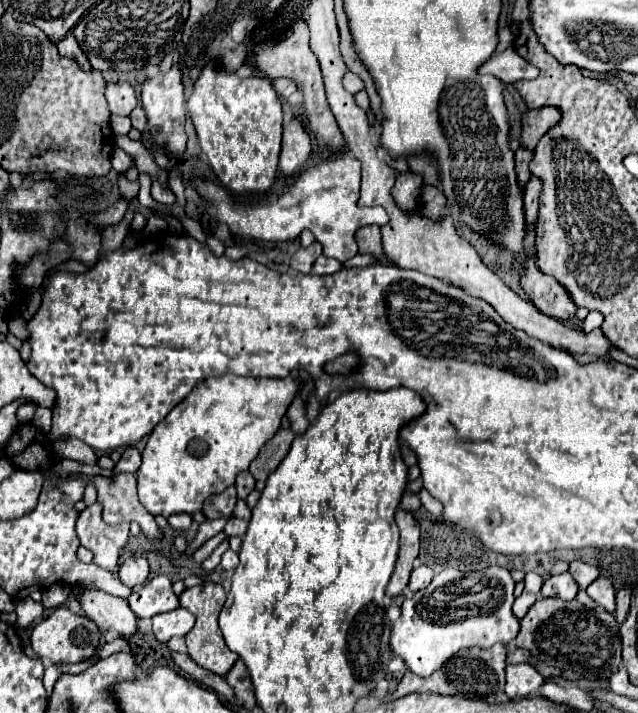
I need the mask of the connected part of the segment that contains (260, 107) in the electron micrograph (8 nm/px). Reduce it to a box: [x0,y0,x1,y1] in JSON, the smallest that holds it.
[188,65,312,195]

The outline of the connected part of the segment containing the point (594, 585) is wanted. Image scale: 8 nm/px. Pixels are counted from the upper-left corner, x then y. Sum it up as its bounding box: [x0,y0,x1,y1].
[586,577,616,611]

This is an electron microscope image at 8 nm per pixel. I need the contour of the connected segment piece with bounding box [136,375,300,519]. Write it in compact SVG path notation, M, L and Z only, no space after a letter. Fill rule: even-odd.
M212 375L200 383L182 403L178 403L150 433L142 451L142 465L138 469L138 497L148 513L170 517L176 513L196 513L208 497L222 493L234 485L240 471L246 471L250 461L258 455L262 445L278 431L280 419L294 399L300 383L298 379L264 379L240 375Z

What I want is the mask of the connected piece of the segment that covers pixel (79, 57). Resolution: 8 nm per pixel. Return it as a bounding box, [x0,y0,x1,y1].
[58,35,94,73]

